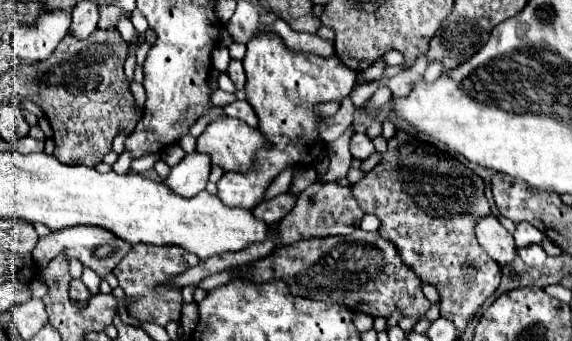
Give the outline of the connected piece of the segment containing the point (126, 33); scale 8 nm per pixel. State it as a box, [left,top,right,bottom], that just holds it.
[117,16,136,44]

